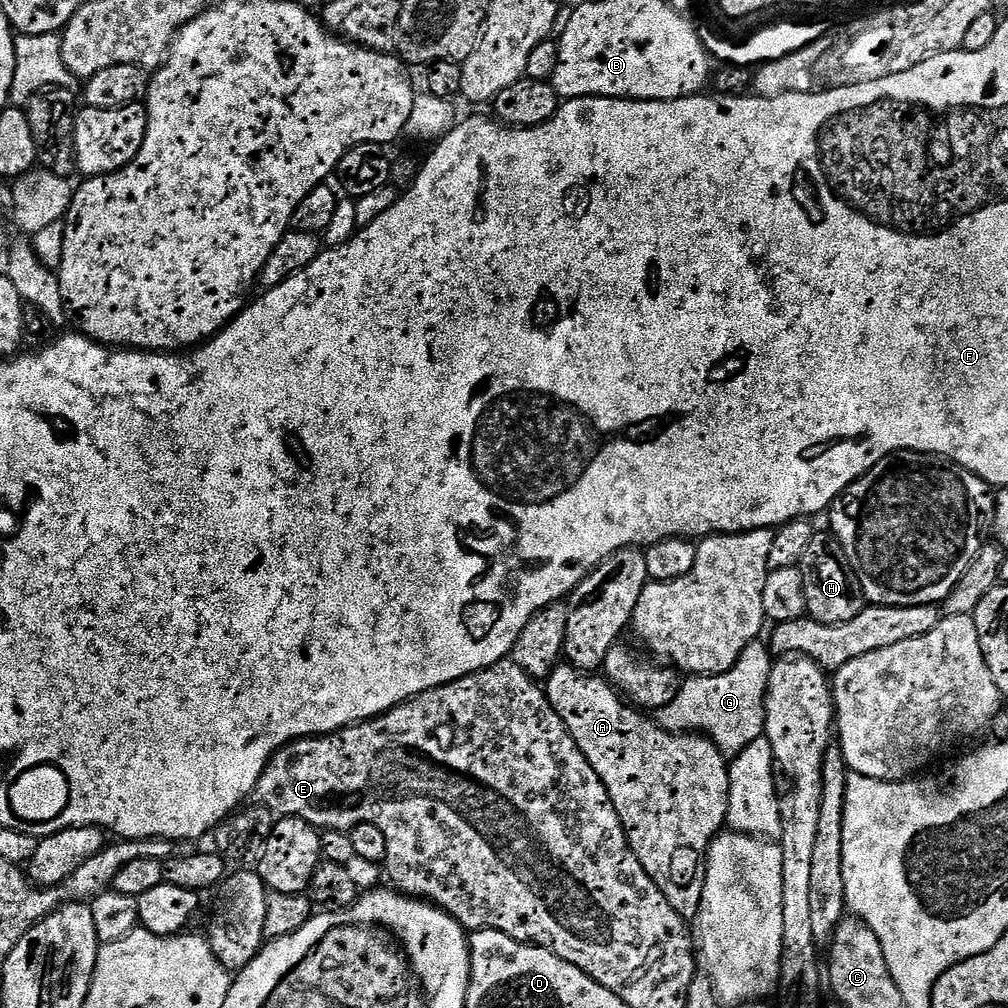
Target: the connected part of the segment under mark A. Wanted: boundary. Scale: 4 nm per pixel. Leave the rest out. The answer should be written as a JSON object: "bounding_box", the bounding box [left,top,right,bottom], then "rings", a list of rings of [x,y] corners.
{"bounding_box":[543,662,729,900],"rings":[[[561,662],[553,668],[552,673],[546,677],[543,690],[550,702],[550,706],[558,714],[558,718],[562,718],[566,730],[574,738],[578,750],[582,750],[586,762],[590,762],[590,766],[594,766],[594,774],[598,774],[598,778],[602,778],[602,786],[606,786],[606,790],[610,794],[610,802],[614,802],[614,810],[622,822],[624,833],[628,839],[628,845],[631,846],[632,853],[638,858],[638,862],[642,862],[642,870],[646,870],[646,874],[655,884],[662,884],[662,886],[666,888],[666,894],[670,894],[670,898],[676,900],[676,890],[674,890],[674,886],[668,882],[668,878],[670,878],[670,860],[672,860],[672,854],[674,854],[674,850],[676,850],[676,840],[694,840],[694,838],[698,838],[698,830],[715,830],[716,833],[719,833],[721,829],[725,827],[728,818],[729,765],[725,753],[721,752],[719,746],[712,743],[712,741],[703,734],[677,734],[668,732],[660,727],[655,719],[648,717],[647,720],[647,718],[644,717],[647,715],[641,714],[635,707],[625,703],[621,693],[617,691],[603,675],[582,672],[578,668],[573,668],[572,665],[567,662]]]}

